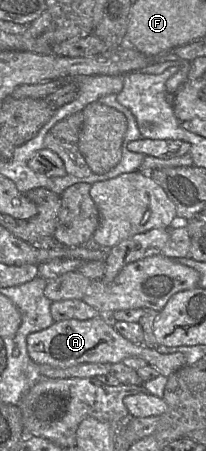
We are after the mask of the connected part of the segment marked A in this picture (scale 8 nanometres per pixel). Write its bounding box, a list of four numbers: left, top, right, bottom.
[27,317,186,377]

